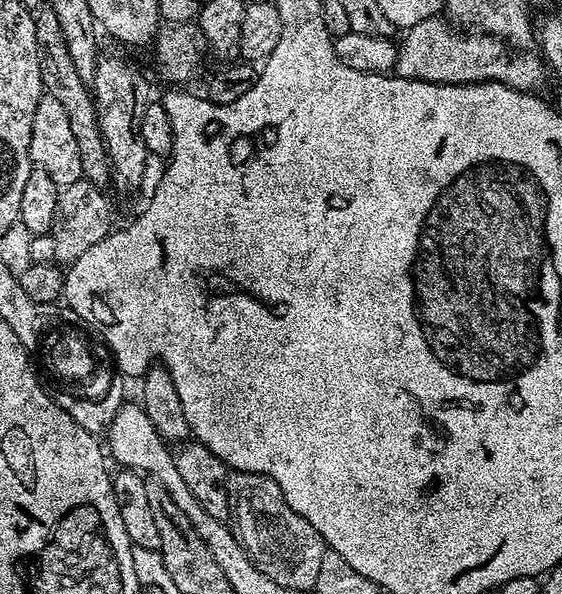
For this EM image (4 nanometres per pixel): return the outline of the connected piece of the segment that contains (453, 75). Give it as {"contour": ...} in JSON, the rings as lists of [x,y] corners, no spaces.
{"contour":[[[434,17],[427,21],[419,21],[419,25],[408,28],[404,32],[405,40],[400,40],[397,49],[396,78],[414,79],[415,81],[427,81],[428,83],[446,83],[447,85],[459,85],[460,83],[505,83],[508,87],[514,87],[516,91],[532,92],[533,87],[541,83],[541,67],[543,59],[540,54],[525,51],[529,49],[513,49],[505,40],[496,35],[484,33],[466,33],[458,29],[452,22],[441,17]]]}

